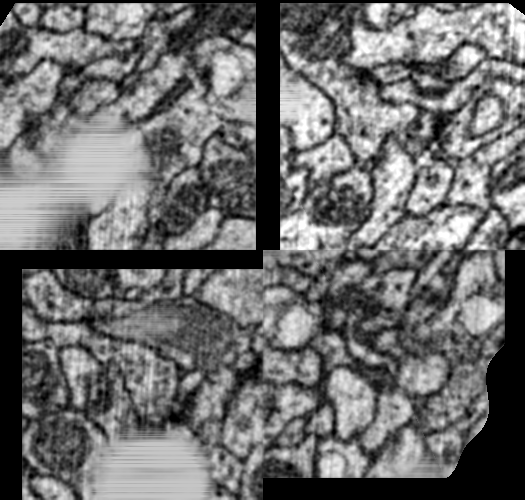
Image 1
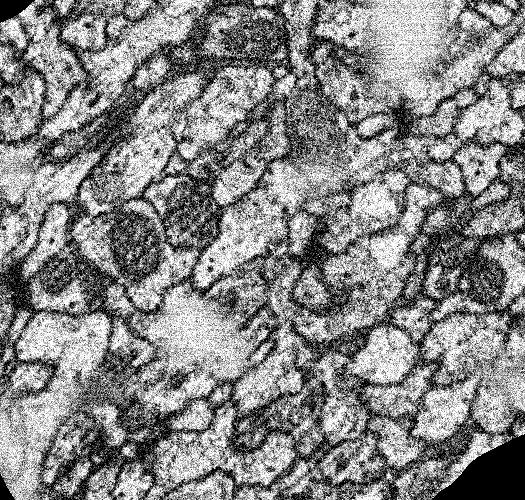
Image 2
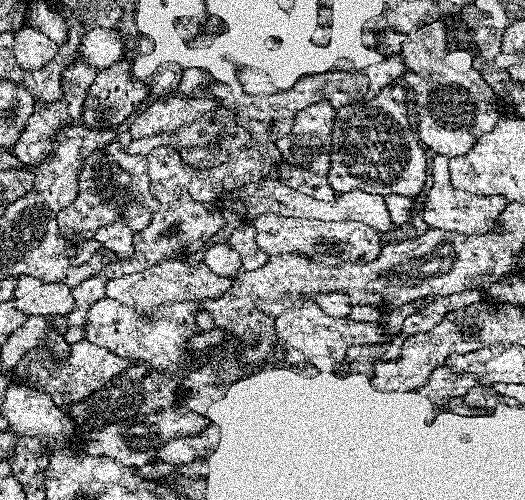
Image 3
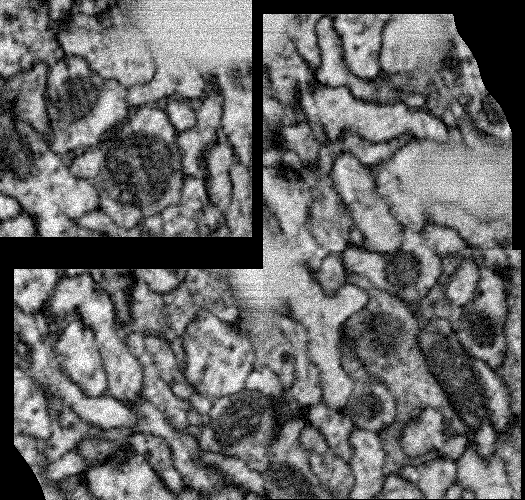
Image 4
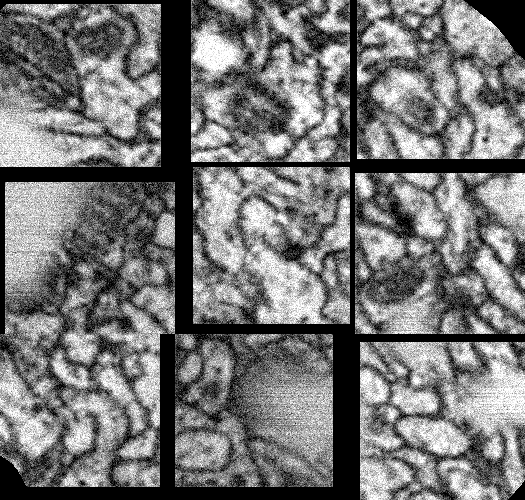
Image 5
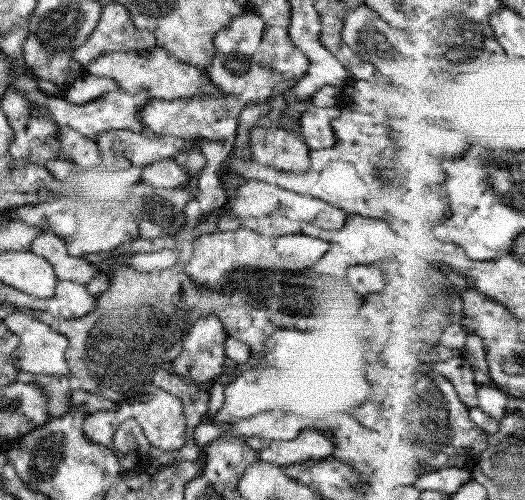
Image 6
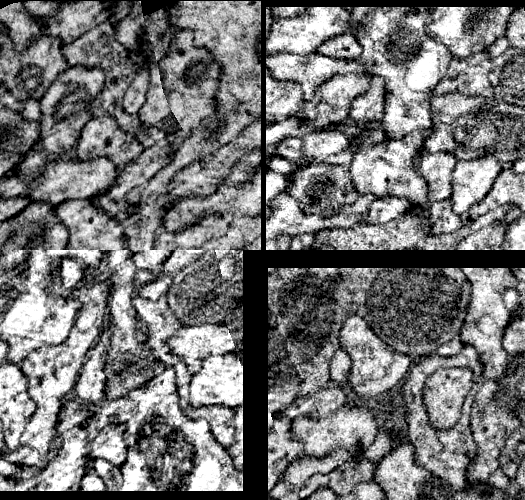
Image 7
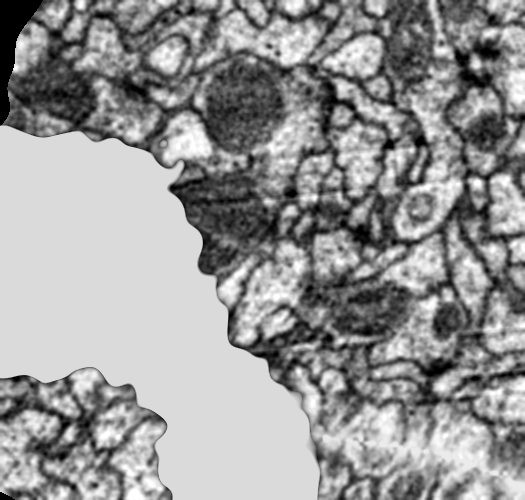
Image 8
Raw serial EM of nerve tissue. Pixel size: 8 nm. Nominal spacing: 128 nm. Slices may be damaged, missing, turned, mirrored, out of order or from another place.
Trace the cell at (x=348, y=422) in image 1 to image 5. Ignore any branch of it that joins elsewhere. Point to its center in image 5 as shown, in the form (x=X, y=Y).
(x=197, y=298)

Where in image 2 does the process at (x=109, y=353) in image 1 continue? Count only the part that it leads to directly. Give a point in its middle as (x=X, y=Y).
(x=358, y=96)

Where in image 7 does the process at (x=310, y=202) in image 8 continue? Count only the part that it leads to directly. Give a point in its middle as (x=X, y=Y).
(x=363, y=203)

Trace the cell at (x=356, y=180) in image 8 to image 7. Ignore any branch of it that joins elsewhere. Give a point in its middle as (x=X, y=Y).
(x=386, y=170)

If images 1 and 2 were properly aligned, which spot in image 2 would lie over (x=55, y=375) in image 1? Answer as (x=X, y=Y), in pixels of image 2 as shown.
(x=356, y=1)

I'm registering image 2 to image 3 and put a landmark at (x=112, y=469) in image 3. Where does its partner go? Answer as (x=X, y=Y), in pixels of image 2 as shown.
(x=524, y=298)

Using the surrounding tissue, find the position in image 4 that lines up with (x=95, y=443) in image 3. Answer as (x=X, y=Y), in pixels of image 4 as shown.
(x=498, y=375)

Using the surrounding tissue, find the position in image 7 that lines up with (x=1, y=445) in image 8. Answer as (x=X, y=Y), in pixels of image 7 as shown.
(x=29, y=481)

